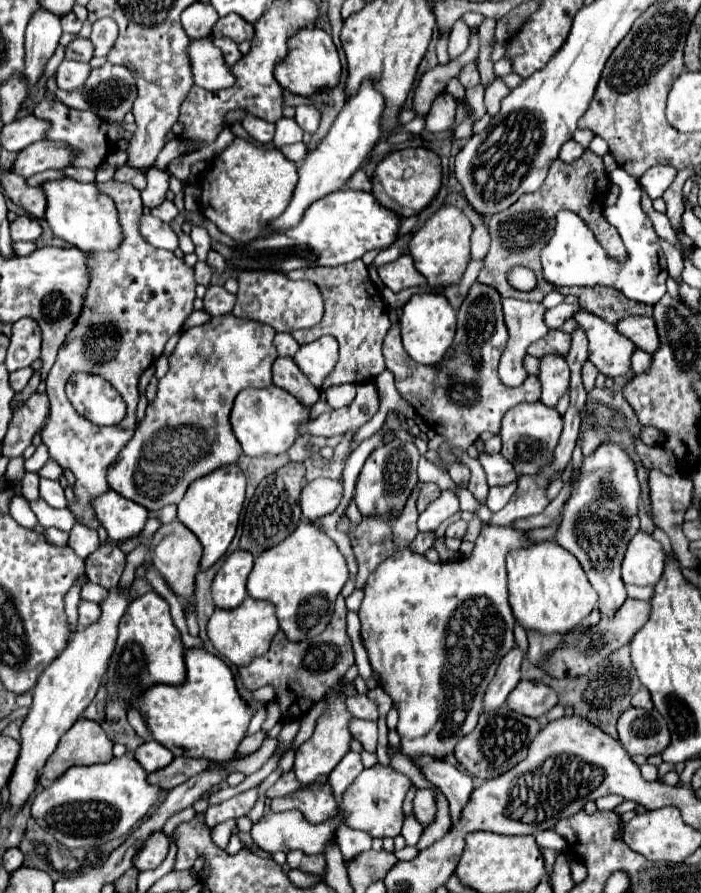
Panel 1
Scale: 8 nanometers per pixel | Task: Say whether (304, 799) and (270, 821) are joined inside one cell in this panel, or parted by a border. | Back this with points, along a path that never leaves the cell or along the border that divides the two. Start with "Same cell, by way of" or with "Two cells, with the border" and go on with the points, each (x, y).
Two cells, with the border (270, 809), (275, 812), (297, 809), (302, 812), (302, 815), (309, 822), (316, 825), (332, 821), (339, 814)

